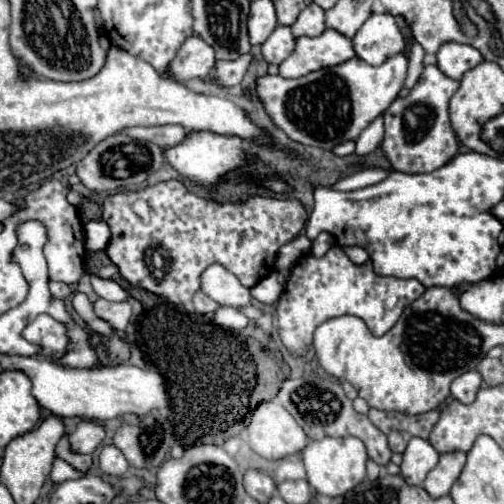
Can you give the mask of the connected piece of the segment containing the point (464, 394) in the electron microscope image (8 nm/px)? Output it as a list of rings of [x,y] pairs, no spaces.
[[[467,371],[463,375],[459,375],[453,383],[451,383],[451,395],[459,401],[459,403],[473,403],[477,391],[481,387],[481,375],[477,371]]]

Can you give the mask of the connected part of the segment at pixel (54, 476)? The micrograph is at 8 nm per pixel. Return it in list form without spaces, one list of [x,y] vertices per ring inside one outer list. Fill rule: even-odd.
[[[55,459],[55,463],[53,463],[53,471],[51,471],[51,481],[53,483],[63,483],[65,479],[77,479],[77,477],[83,477],[89,474],[89,472],[79,473],[79,471],[75,471],[69,463],[65,463],[63,459]]]

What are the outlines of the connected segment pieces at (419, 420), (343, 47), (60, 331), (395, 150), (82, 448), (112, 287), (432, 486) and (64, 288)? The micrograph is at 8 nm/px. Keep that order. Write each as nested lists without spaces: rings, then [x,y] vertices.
[[[375,411],[375,415],[369,415],[369,419],[373,419],[373,425],[387,435],[391,451],[403,453],[411,437],[429,437],[429,431],[439,419],[439,411],[427,411],[421,415],[405,415],[399,411]]]
[[[325,29],[319,37],[299,37],[295,51],[279,65],[281,77],[303,77],[311,71],[335,67],[355,57],[353,41],[339,31]]]
[[[39,315],[21,333],[29,343],[39,345],[37,357],[59,361],[69,347],[69,335],[65,323],[55,321],[49,315]]]
[[[425,65],[419,81],[403,99],[395,99],[385,111],[383,151],[393,171],[431,173],[457,155],[457,135],[449,121],[449,99],[459,81],[449,79],[437,65]]]
[[[83,421],[75,429],[75,433],[71,433],[69,445],[71,445],[71,451],[75,453],[93,453],[93,449],[103,441],[103,437],[105,437],[103,427],[99,427],[93,421]]]
[[[93,275],[93,277],[91,277],[91,283],[93,283],[95,293],[97,293],[99,297],[107,299],[107,301],[127,301],[127,299],[129,299],[127,291],[125,291],[119,283],[115,283],[113,279],[101,279],[101,277]]]
[[[455,451],[455,453],[445,453],[441,455],[439,463],[435,469],[429,471],[423,487],[425,491],[429,491],[429,495],[433,495],[435,499],[441,495],[449,495],[451,485],[459,479],[463,467],[465,467],[465,453]]]
[[[51,281],[51,283],[49,283],[49,291],[51,291],[51,295],[57,297],[57,299],[65,299],[65,297],[69,297],[69,295],[73,293],[69,285],[57,283],[57,281]]]

